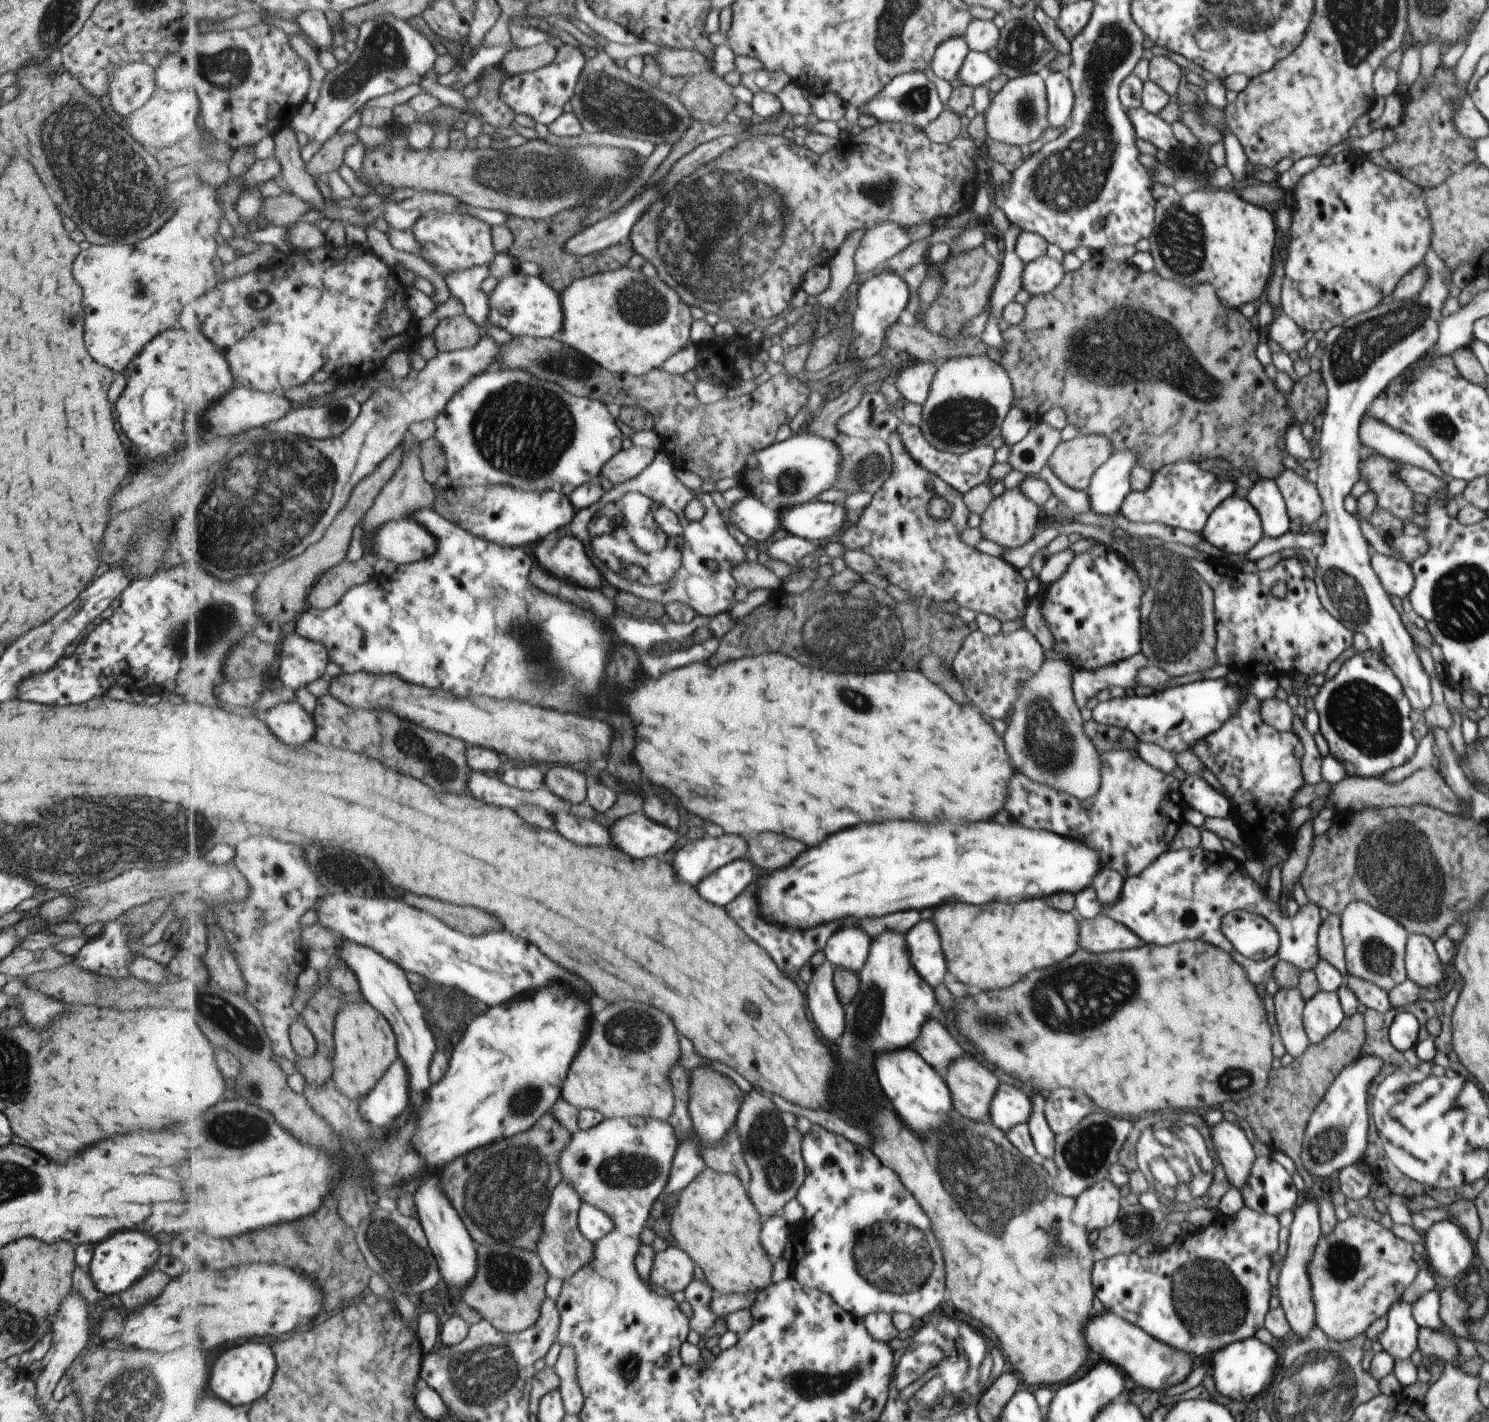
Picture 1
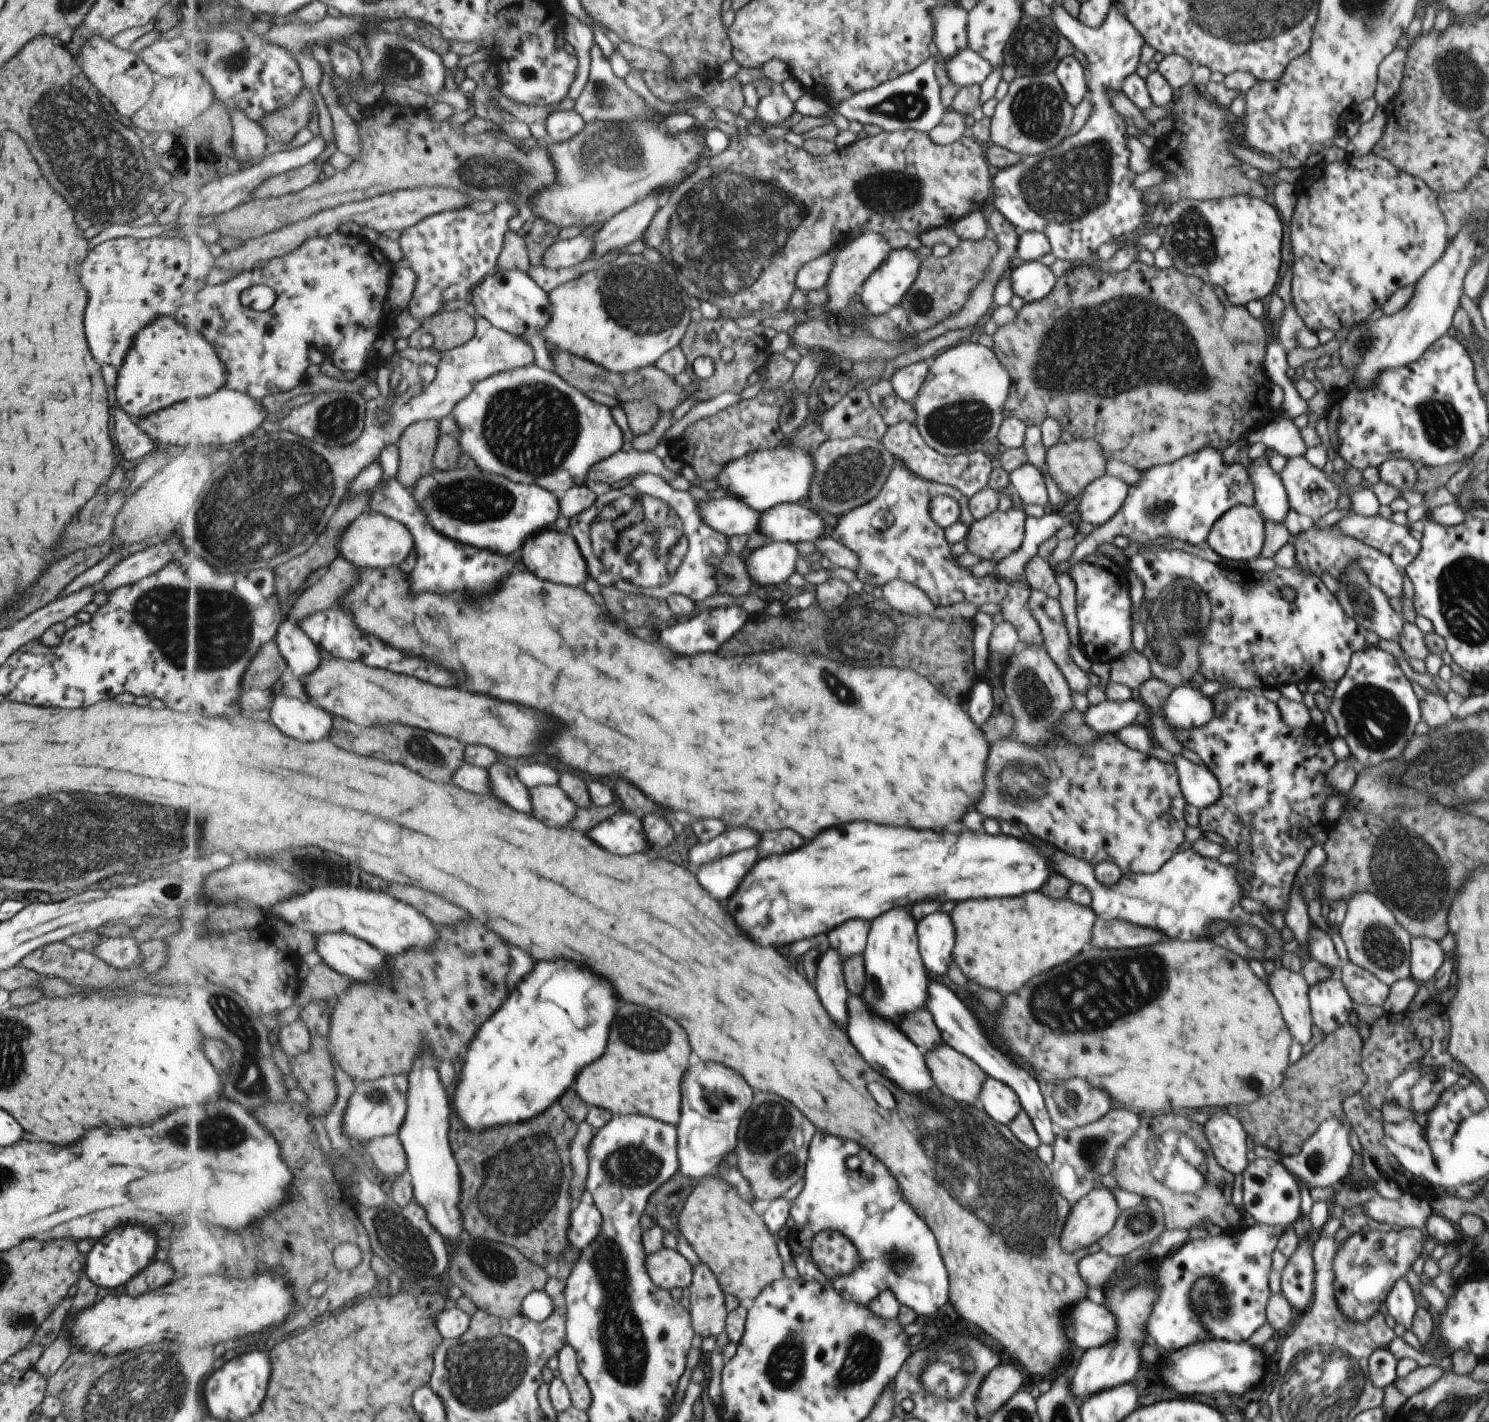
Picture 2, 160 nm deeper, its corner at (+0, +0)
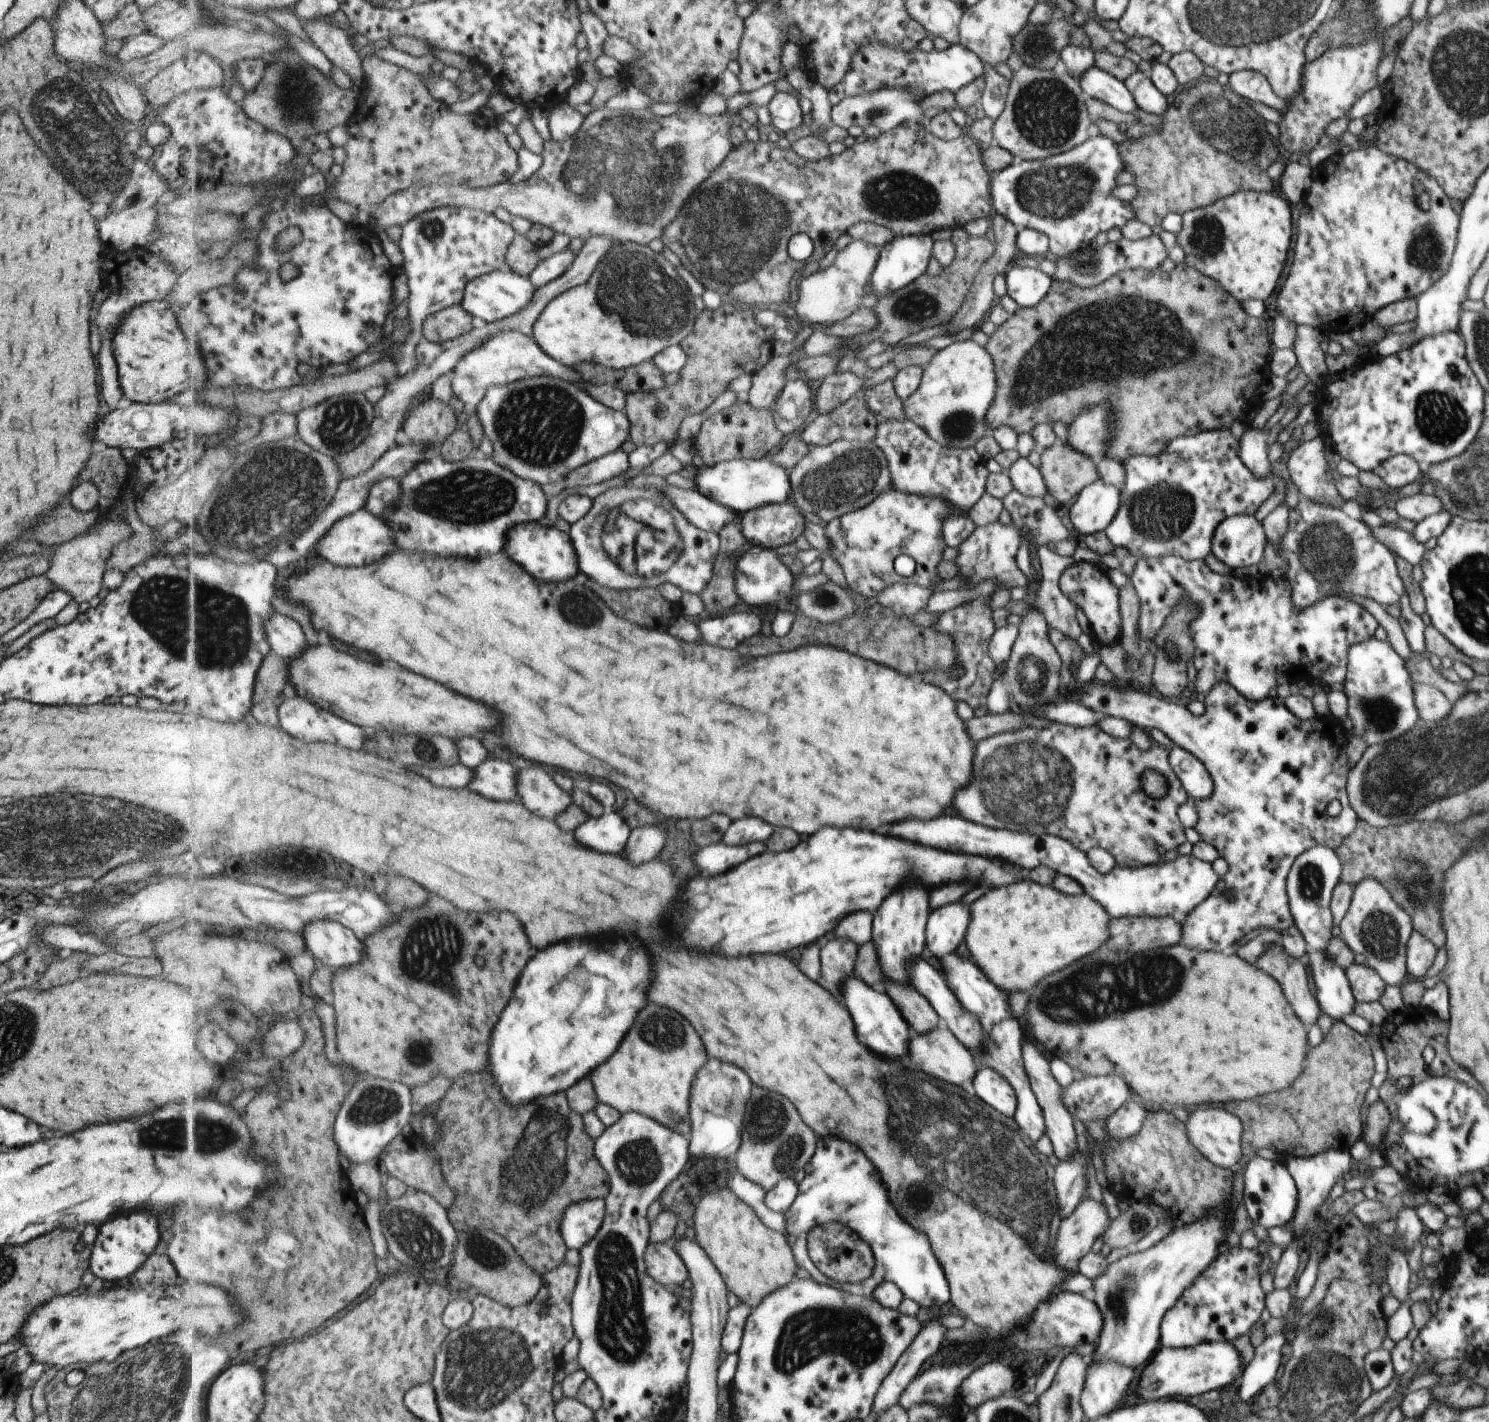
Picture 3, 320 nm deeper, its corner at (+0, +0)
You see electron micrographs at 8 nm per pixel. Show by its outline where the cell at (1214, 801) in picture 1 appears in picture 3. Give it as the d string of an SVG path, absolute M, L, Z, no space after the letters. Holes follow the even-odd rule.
M1181 746L1170 750L1171 767L1179 775L1183 787L1194 800L1207 799L1213 789L1213 780L1201 760Z

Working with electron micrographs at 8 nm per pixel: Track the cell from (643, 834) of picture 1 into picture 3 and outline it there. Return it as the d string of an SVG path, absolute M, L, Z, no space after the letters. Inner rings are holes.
M609 811L603 817L591 817L578 830L576 838L598 852L622 854L632 836L633 828L621 813Z

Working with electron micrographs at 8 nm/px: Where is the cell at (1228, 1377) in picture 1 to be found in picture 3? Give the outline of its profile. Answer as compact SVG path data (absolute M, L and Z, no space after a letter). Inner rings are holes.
M1212 1341L1183 1349L1164 1347L1152 1355L1151 1363L1142 1370L1136 1394L1138 1400L1190 1399L1210 1390L1223 1390L1239 1380L1242 1359L1231 1341Z

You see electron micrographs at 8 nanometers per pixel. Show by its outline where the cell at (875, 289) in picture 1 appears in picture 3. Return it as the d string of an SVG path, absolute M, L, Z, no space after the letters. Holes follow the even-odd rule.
M896 235L885 244L877 258L872 276L873 293L877 296L899 291L926 273L928 260L932 256L931 235Z

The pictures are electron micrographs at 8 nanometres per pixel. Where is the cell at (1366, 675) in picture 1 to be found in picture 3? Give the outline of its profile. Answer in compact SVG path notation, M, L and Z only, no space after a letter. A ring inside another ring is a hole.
M1376 637L1354 643L1350 648L1344 692L1348 699L1348 714L1353 728L1350 733L1364 737L1368 746L1387 743L1414 728L1418 713L1414 706L1415 692L1404 660L1394 652L1389 642Z

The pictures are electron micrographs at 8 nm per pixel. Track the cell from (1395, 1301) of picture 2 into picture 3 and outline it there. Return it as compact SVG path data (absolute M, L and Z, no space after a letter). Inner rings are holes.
M1392 1249L1387 1254L1386 1281L1390 1286L1392 1296L1395 1296L1401 1304L1408 1296L1408 1284L1410 1284L1410 1267L1408 1267L1407 1254L1402 1249Z

